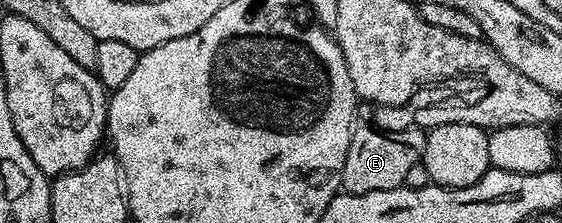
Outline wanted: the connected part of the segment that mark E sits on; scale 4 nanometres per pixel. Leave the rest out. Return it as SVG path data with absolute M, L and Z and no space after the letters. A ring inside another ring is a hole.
M355 125L352 140L348 144L348 156L344 160L342 190L348 194L363 194L395 190L403 185L414 166L416 170L422 160L426 134L418 130L398 130L395 134L385 134L374 126Z

